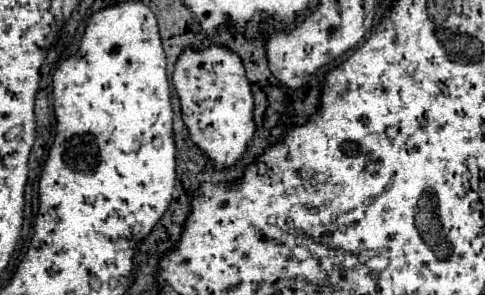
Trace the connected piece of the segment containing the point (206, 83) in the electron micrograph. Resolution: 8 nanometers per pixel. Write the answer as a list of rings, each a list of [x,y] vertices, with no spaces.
[[[216,45],[206,51],[194,51],[188,47],[174,65],[172,83],[182,105],[182,119],[194,145],[218,171],[234,165],[246,153],[256,131],[254,97],[240,57],[234,51]]]

